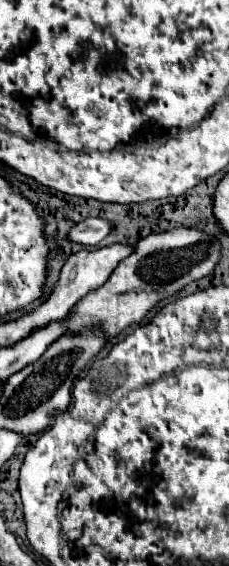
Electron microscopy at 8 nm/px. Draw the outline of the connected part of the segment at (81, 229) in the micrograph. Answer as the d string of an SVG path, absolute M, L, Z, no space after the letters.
M85 218L79 224L75 224L69 232L67 232L67 240L73 244L81 244L81 246L97 246L109 232L111 232L111 222L103 220L103 218Z

